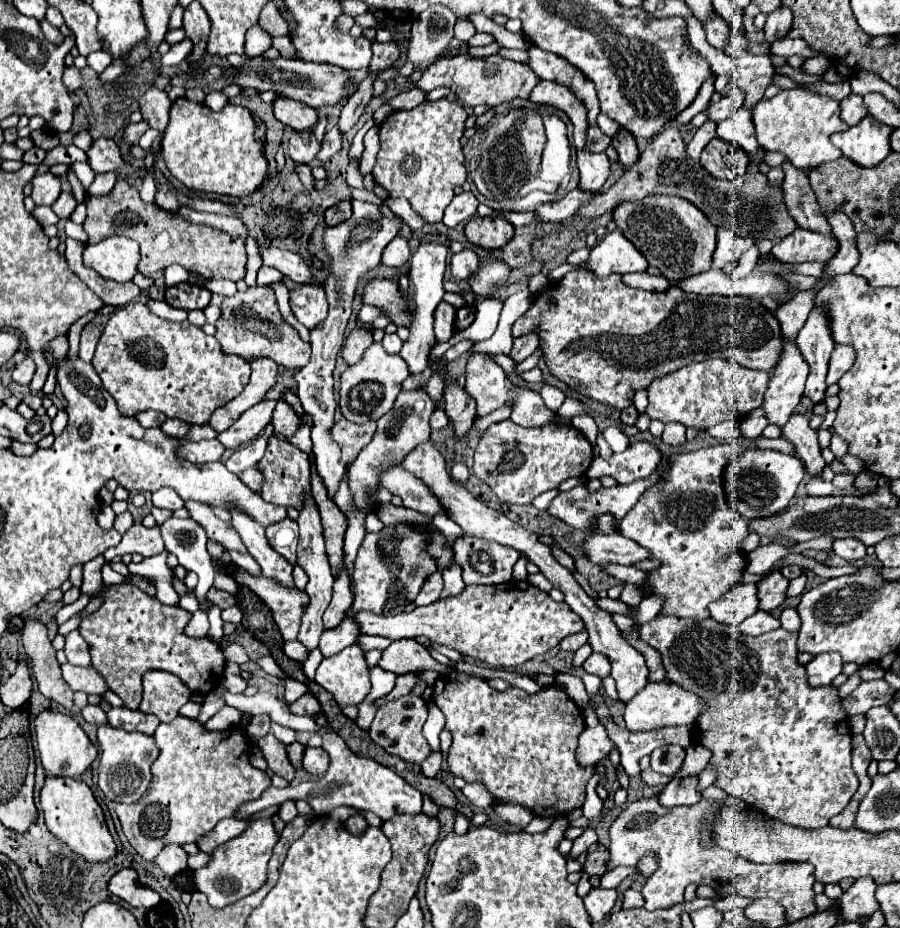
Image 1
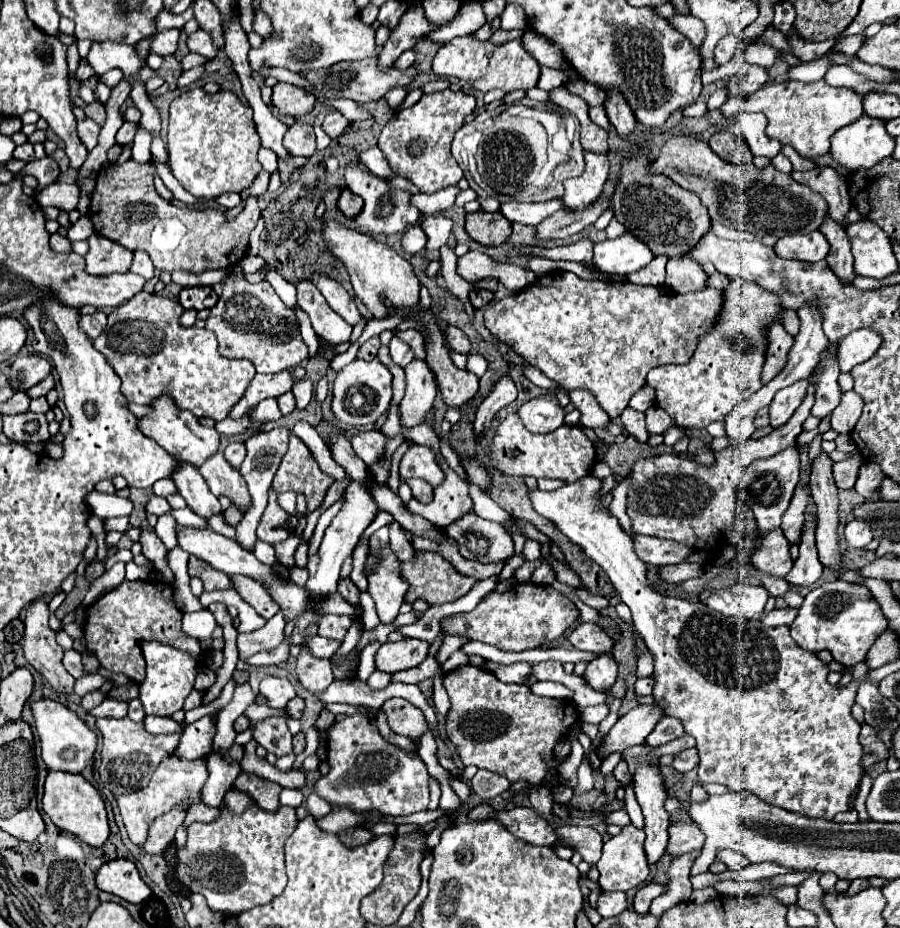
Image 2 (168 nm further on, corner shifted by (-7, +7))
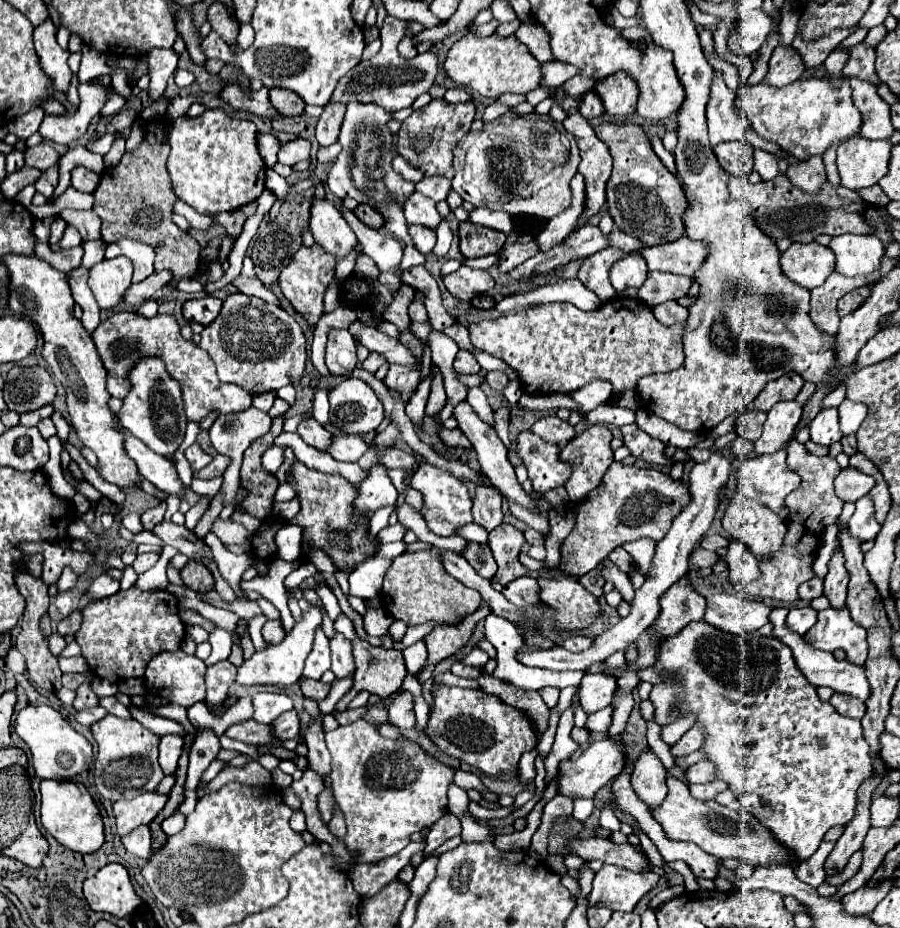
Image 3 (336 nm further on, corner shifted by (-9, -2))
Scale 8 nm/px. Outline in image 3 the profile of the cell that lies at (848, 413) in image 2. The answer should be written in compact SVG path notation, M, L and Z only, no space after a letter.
M844 399L844 403L838 407L838 413L840 413L840 429L842 429L842 433L850 435L850 433L856 433L860 423L864 421L866 405Z

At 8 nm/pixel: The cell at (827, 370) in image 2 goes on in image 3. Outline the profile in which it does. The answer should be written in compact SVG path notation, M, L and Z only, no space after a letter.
M838 409L820 411L808 427L810 427L810 441L818 445L830 447L832 443L842 439L842 433L838 427Z

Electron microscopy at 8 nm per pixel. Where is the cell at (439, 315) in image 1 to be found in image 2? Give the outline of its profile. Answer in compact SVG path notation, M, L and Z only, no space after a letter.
M448 324L446 326L446 338L448 338L448 344L452 350L456 352L462 352L462 354L468 354L468 350L472 348L468 336L456 326L456 324Z

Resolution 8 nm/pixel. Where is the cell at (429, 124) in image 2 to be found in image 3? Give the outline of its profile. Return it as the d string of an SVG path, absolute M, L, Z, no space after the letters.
M432 99L426 107L414 111L400 127L398 133L398 153L412 163L414 167L420 167L426 177L430 175L442 175L452 179L452 151L456 143L470 131L470 125L474 121L474 103L458 103L450 105L444 99Z

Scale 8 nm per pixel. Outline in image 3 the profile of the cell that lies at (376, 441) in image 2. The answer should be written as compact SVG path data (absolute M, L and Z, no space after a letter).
M334 435L326 453L336 461L358 461L368 445L356 435Z

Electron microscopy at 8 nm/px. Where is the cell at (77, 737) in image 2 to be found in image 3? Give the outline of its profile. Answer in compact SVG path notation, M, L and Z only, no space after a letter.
M28 705L20 709L16 715L16 735L28 745L32 753L30 765L40 779L66 781L86 771L92 763L92 745L86 737L74 731L70 723L48 705Z

